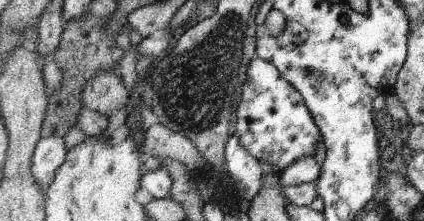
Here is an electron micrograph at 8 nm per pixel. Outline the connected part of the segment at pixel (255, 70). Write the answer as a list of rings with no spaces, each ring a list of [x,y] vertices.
[[[259,57],[249,63],[236,117],[236,134],[244,148],[277,174],[294,162],[313,158],[315,145],[322,139],[322,132],[302,94],[282,76],[274,62]]]

